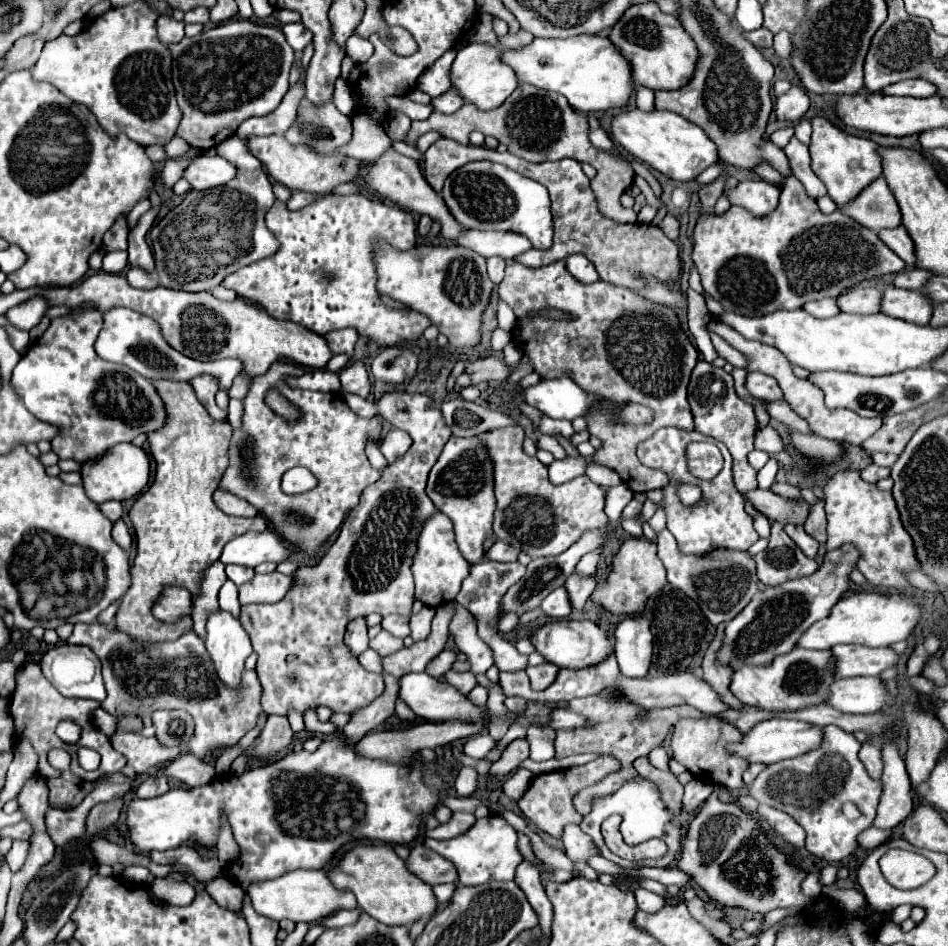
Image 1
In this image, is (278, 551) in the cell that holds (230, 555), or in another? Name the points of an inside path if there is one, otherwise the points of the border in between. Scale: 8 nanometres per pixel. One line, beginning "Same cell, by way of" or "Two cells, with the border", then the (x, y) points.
Same cell, by way of (276, 550)

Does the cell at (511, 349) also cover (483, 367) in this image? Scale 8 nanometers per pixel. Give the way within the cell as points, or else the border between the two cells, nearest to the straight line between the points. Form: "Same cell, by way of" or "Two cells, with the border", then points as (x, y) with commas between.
Two cells, with the border (501, 357), (503, 361), (506, 362), (509, 366), (518, 365)

